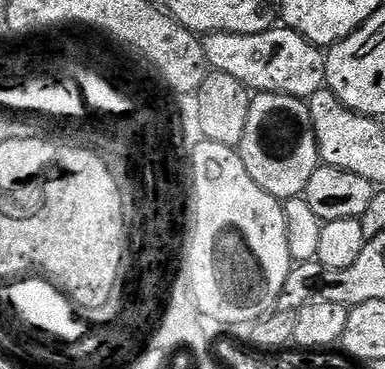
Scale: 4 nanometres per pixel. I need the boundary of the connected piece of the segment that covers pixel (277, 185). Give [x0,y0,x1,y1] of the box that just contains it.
[237,91,321,201]

